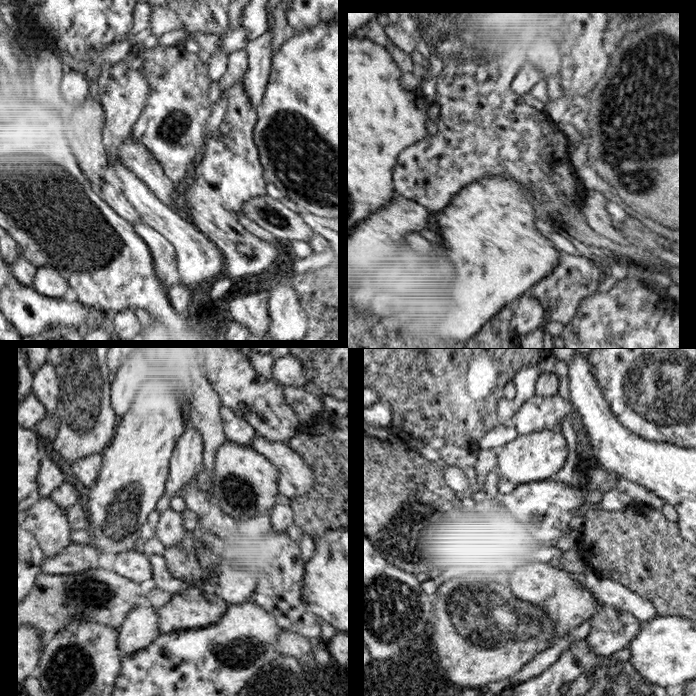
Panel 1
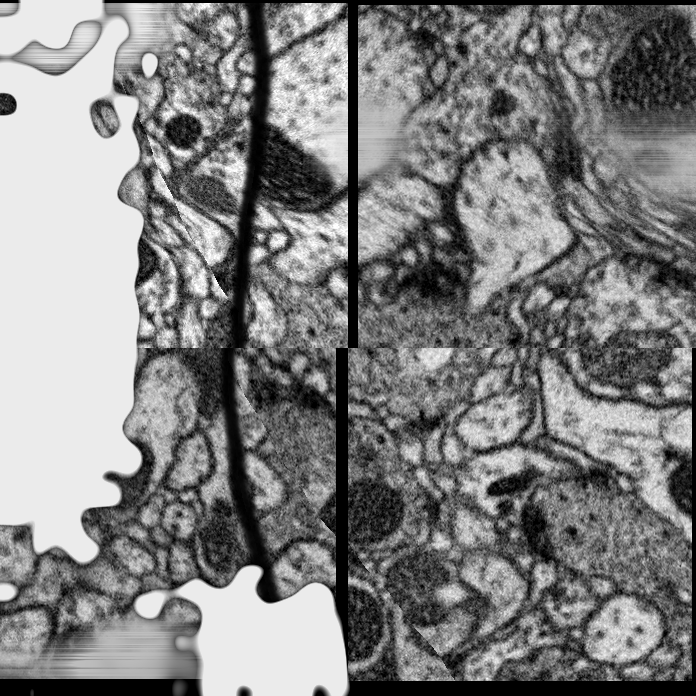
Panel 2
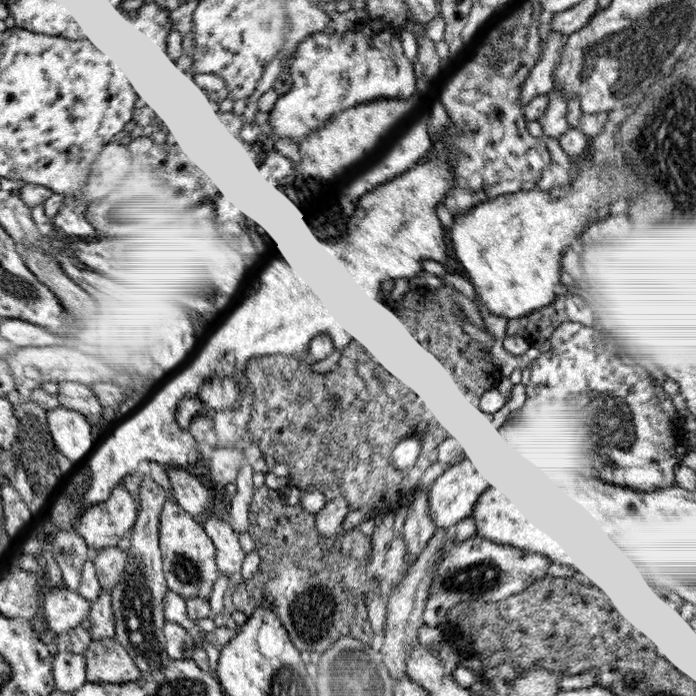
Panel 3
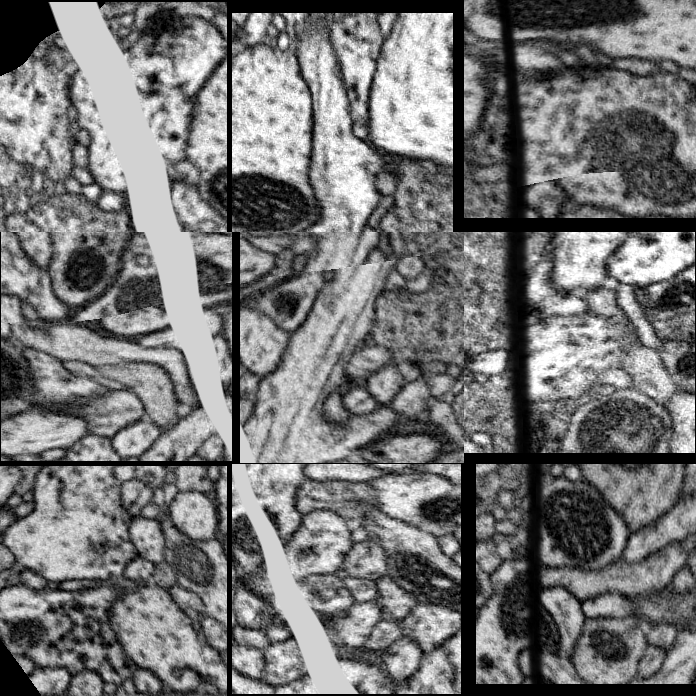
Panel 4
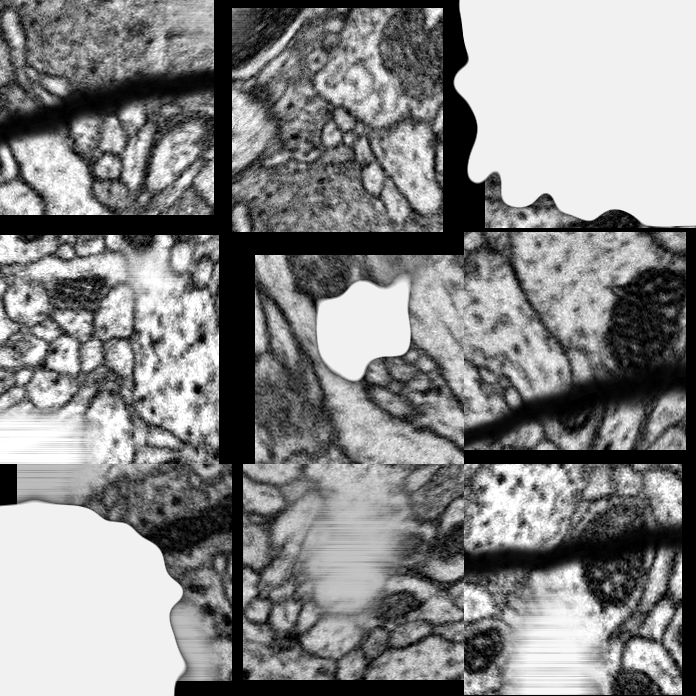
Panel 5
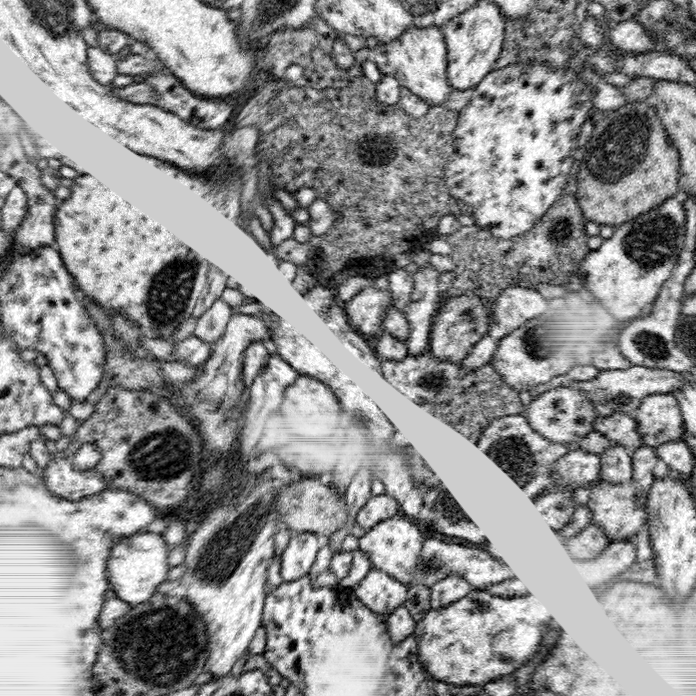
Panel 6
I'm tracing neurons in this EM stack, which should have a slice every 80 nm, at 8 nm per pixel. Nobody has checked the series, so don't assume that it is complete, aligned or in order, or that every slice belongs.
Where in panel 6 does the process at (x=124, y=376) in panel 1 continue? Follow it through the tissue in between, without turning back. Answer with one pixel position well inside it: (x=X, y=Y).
(x=396, y=545)

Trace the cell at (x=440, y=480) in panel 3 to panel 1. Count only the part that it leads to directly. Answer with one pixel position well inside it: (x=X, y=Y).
(x=531, y=458)

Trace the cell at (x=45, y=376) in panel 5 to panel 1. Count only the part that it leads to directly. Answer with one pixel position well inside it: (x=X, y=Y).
(x=75, y=558)

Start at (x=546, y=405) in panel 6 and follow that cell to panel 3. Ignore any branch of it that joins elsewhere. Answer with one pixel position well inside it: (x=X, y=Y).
(x=109, y=564)

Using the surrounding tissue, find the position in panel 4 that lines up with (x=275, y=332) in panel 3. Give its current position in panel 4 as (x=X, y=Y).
(x=373, y=276)

